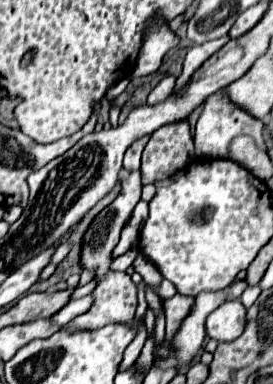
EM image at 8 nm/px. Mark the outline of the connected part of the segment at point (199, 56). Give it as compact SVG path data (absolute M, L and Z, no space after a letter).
M224 36L224 38L218 38L218 40L210 40L210 42L204 42L200 46L192 46L186 54L186 60L184 60L184 70L182 74L176 78L176 86L174 86L174 92L182 92L182 88L186 88L186 84L190 82L190 76L204 64L204 60L208 60L214 52L218 52L230 38Z

